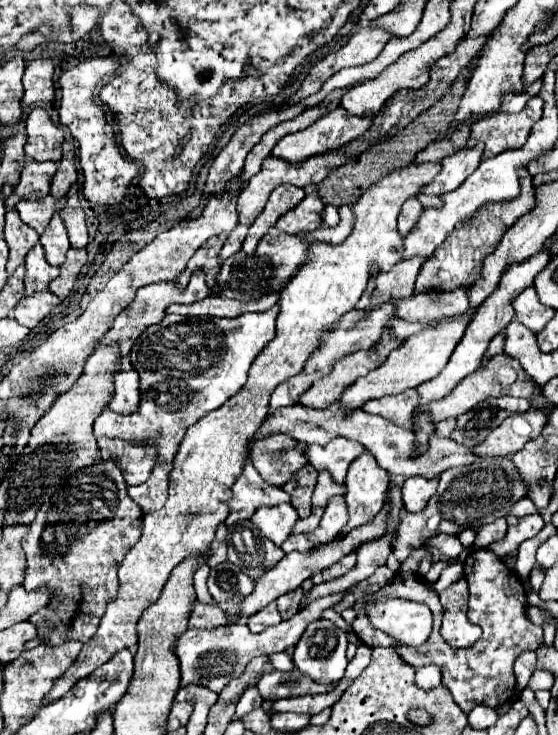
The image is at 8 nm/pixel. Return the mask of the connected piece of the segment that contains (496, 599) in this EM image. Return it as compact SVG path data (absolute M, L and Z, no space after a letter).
M472 548L468 558L464 560L464 574L466 574L466 582L470 588L468 618L472 624L478 624L482 628L482 636L470 648L458 650L458 648L448 646L442 640L442 636L440 636L442 606L440 606L438 594L428 584L424 584L424 580L418 574L408 574L408 572L396 572L392 582L388 582L378 592L390 594L390 596L402 596L408 600L422 600L430 606L430 610L434 614L434 628L432 628L430 638L422 646L412 648L412 646L396 644L394 638L376 630L370 624L368 616L364 614L364 600L356 600L356 604L354 604L356 620L352 626L354 626L354 632L358 634L358 638L366 646L396 648L400 658L404 658L404 662L408 662L408 664L414 664L414 668L422 668L428 664L440 666L442 684L452 692L454 702L464 712L470 712L478 704L498 708L498 706L506 704L516 692L516 678L514 678L514 670L512 670L516 656L520 656L520 652L524 652L524 650L536 650L542 644L542 626L532 624L526 616L528 602L526 602L526 592L522 588L522 582L518 580L518 574L514 570L510 572L508 566L502 562L502 558L498 558L492 550Z

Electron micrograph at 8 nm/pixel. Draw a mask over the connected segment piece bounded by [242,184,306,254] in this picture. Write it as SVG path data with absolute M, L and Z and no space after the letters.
M282 184L282 186L274 188L272 194L270 194L270 198L268 198L268 204L266 204L264 212L256 218L256 222L248 230L248 236L244 240L242 250L246 254L254 252L256 244L260 242L260 238L264 236L264 232L268 232L268 228L272 228L282 214L286 214L288 210L292 210L294 206L298 206L304 196L306 196L304 188L298 188L298 186L292 186L292 184Z

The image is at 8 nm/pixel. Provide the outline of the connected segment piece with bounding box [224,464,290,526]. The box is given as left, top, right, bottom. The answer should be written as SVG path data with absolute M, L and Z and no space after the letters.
M246 464L242 476L232 486L232 498L228 500L230 516L224 522L226 526L232 526L240 520L248 520L256 508L276 506L284 502L290 502L290 496L282 488L270 486L256 472L256 468L252 468L252 464Z

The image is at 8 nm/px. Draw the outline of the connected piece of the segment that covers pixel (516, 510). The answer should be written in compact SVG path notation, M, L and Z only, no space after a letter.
M523 498L522 500L519 500L518 502L516 502L516 504L512 504L512 508L510 511L510 513L513 513L518 517L531 515L536 512L538 512L536 506L528 498Z

